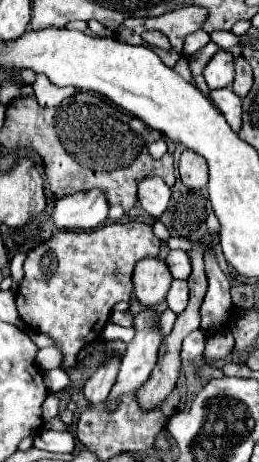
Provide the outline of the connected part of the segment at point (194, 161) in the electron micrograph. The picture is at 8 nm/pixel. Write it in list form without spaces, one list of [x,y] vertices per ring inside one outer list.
[[[183,150],[179,160],[179,174],[187,188],[203,188],[207,184],[207,162],[199,154]]]

